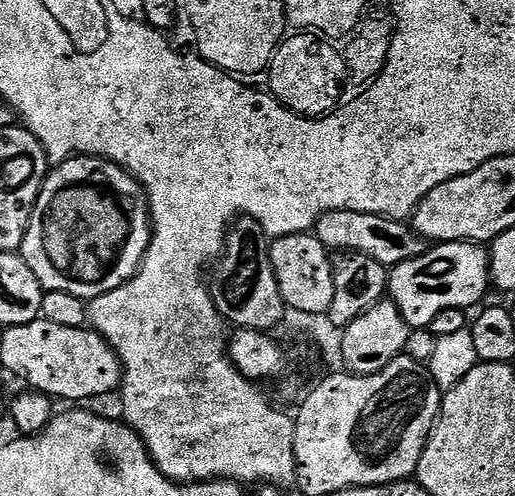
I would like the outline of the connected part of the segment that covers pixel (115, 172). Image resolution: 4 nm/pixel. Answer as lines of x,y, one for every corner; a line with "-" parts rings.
70,157
68,161
54,164
49,170
41,194
37,200
37,206
33,212
33,218
29,224
27,235
23,239
19,250
22,259
35,271
35,279
39,279
42,289
46,291
67,291
76,297
92,299
103,295
107,291
115,291
123,283
127,283
136,275
141,267
141,260
149,249
149,238
151,236
151,218
149,216
149,200
145,194
145,188
138,183
132,173
128,173
123,167
119,167
114,161
108,161
105,157

